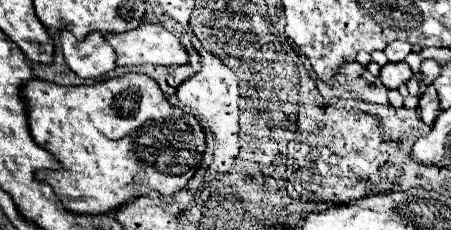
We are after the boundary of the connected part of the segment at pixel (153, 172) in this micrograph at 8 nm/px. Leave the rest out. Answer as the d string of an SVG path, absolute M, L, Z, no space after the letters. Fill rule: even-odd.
M129 72L129 74L121 76L121 78L103 80L90 86L60 86L59 84L34 78L29 80L25 86L21 88L21 98L23 98L23 104L25 104L25 108L27 108L27 120L29 120L29 130L31 130L33 140L35 140L41 148L45 148L47 152L51 152L51 154L61 162L61 168L59 168L59 170L42 170L35 175L35 178L41 180L41 182L49 182L49 186L53 188L53 192L59 196L61 204L63 204L69 212L75 212L75 214L107 214L107 212L111 212L111 210L117 210L117 208L123 204L123 198L137 198L137 196L145 194L145 190L149 190L149 188L151 188L151 190L157 190L157 192L161 192L161 194L175 194L175 192L179 192L179 190L187 184L187 180L195 174L195 170L197 170L199 164L201 164L201 156L203 156L203 152L205 152L205 134L203 134L199 122L197 122L193 116L185 114L183 110L173 108L173 106L165 100L165 96L163 96L163 92L159 90L157 82L151 80L151 78L145 76L145 74L133 74L133 72ZM171 136L179 136L179 142L171 142Z

